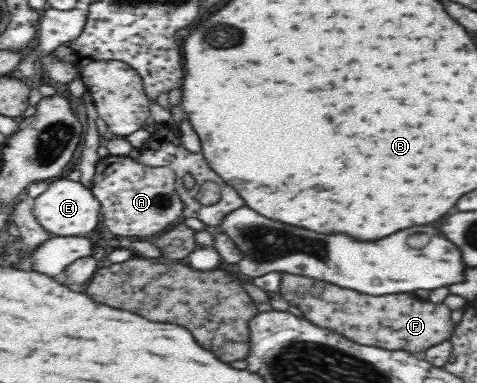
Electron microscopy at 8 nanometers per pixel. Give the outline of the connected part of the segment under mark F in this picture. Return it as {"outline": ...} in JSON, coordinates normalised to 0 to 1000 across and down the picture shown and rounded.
{"outline":[[[589,710],[585,762],[608,796],[623,799],[648,841],[698,859],[744,896],[795,901],[799,911],[849,914],[885,930],[901,906],[920,903],[950,875],[948,809],[929,791],[878,786],[862,765],[828,765],[820,775],[769,775],[740,755],[711,755],[665,728]]]}

